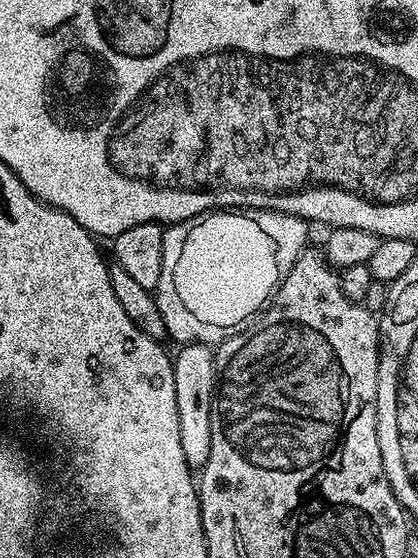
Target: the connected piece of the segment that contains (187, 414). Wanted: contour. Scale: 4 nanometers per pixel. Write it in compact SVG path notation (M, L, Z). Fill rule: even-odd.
M186 344L176 349L172 357L175 374L175 402L179 406L179 442L183 445L183 458L187 458L190 469L200 470L211 458L211 410L217 387L215 374L215 352L208 344Z

